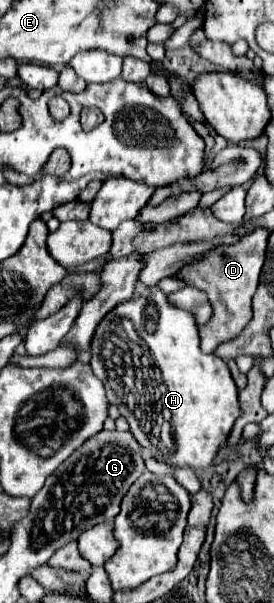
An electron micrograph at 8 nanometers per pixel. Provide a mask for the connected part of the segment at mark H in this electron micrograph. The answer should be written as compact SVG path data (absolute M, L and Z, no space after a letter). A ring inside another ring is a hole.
M149 286L149 288L141 288L141 298L139 300L127 300L123 304L119 304L117 308L113 308L103 320L101 324L97 326L97 332L93 336L93 342L91 342L91 368L93 372L99 376L99 380L105 384L105 390L107 390L107 400L111 404L115 404L119 408L119 412L127 418L129 426L131 426L131 434L137 436L137 442L147 448L151 452L151 456L167 466L173 466L177 464L177 468L193 468L193 470L199 470L199 468L207 468L213 464L215 456L219 454L219 450L223 446L227 446L227 438L231 434L231 428L235 424L235 420L241 416L241 406L239 406L239 398L237 398L237 386L231 378L231 372L225 364L225 360L213 356L213 354L203 354L201 348L199 348L199 334L197 334L197 324L193 320L193 316L189 316L189 312L185 310L179 310L179 308L173 308L165 298L165 294L161 294L155 286ZM149 308L155 308L157 310L157 326L155 326L155 332L147 332L147 310Z

